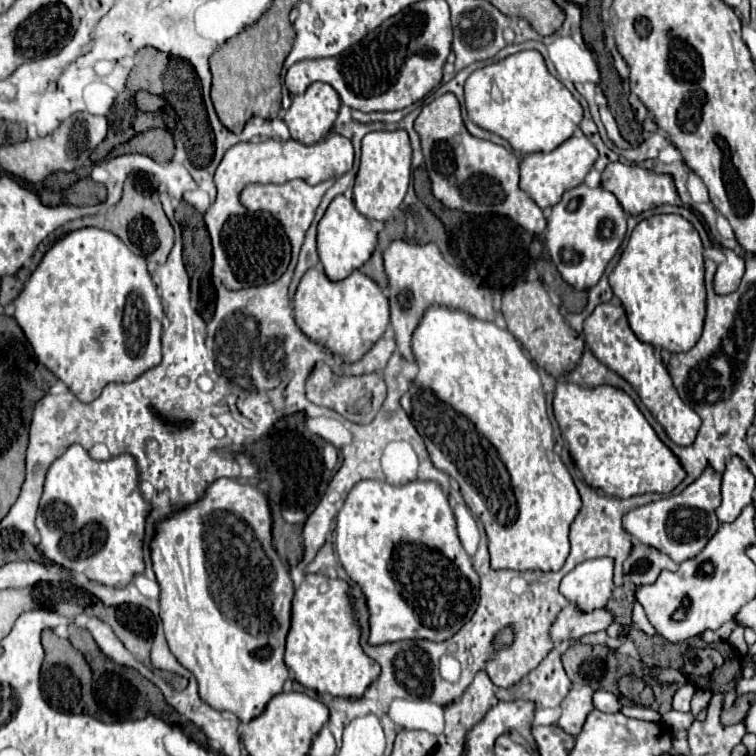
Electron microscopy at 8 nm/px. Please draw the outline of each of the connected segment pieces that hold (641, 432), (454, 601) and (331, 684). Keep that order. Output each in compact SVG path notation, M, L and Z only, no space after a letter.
M562 379L556 383L552 407L584 481L604 495L668 495L686 477L676 455L658 439L636 403L622 389L612 385L580 387Z
M358 481L352 491L348 493L344 507L340 509L338 517L336 517L336 553L338 559L342 563L342 567L346 569L348 577L358 583L362 587L362 591L366 593L368 599L368 609L370 609L370 637L368 643L370 645L382 645L382 643L392 643L392 641L402 641L402 639L428 639L428 641L446 641L450 639L476 611L478 605L478 587L480 587L480 577L472 567L470 555L464 551L458 533L456 533L456 519L454 513L450 509L448 497L444 495L442 487L436 485L434 481L410 481L406 485L394 487L386 481Z
M322 573L306 575L296 589L284 663L306 689L360 699L366 687L380 675L380 665L362 651L362 629L354 619L354 603L356 599L350 595L350 585L344 579L330 579Z

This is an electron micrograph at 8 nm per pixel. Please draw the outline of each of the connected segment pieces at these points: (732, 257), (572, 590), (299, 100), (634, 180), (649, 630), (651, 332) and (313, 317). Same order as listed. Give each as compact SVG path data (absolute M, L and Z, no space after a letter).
M722 249L722 251L726 255L726 261L718 265L718 271L714 277L714 289L716 289L716 293L726 295L726 293L732 293L738 289L740 279L744 275L744 259L738 253L734 253L732 249Z
M600 557L576 565L560 583L560 593L582 613L602 609L612 595L612 559Z
M318 81L292 99L290 109L284 113L284 123L292 139L310 145L332 131L338 111L340 95L332 85Z
M608 163L606 169L602 171L602 187L610 193L616 195L616 199L620 201L620 205L624 207L626 213L630 215L640 215L652 207L670 203L670 205L682 205L678 193L676 193L676 185L672 181L672 177L668 177L666 173L654 173L650 169L644 169L640 165L624 165L624 163Z
M635 602L632 611L632 622L649 636L655 635L655 629L648 621L643 607Z
M654 215L640 221L626 247L622 249L620 261L610 273L610 285L614 295L622 301L628 323L640 341L658 345L670 353L680 353L692 349L700 339L704 317L706 317L706 287L704 287L704 259L702 259L702 241L694 225L682 215Z
M312 267L304 273L296 295L294 295L294 321L300 327L300 331L304 335L308 335L310 339L322 343L326 349L330 349L332 353L338 353L344 357L344 361L358 361L386 331L388 323L390 323L390 315L388 315L388 299L384 295L384 291L378 287L376 281L372 281L370 277L366 277L360 271L354 271L352 275L348 275L342 281L330 281L324 273L322 267Z

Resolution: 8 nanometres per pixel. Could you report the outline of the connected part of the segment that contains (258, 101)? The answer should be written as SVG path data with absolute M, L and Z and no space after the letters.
M266 13L240 35L228 39L210 57L212 103L220 123L240 133L250 117L274 119L280 113L280 71L294 43L294 29L288 19L268 19Z

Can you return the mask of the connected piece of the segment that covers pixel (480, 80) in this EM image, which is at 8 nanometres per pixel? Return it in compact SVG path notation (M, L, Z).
M520 51L498 63L476 69L466 85L468 117L482 129L504 137L514 151L548 153L570 139L582 121L578 99L546 69L538 51Z

